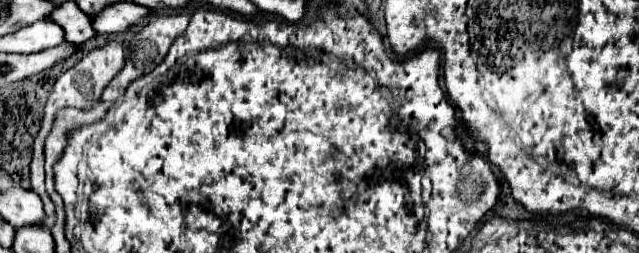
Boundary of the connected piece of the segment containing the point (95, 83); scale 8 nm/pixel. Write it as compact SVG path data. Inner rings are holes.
M107 42L107 44L103 44L101 48L91 50L91 52L85 54L73 68L65 70L65 72L57 78L57 82L55 82L55 86L53 86L53 92L49 94L49 98L47 98L47 102L45 102L41 128L39 128L39 132L37 132L35 140L33 140L33 158L31 158L31 166L29 166L29 168L31 168L31 176L29 176L29 178L31 178L31 190L35 190L35 194L39 194L39 198L43 200L43 210L45 210L45 216L47 216L49 220L55 220L55 206L53 206L53 202L49 200L49 196L47 196L47 192L45 192L45 184L43 184L43 180L45 180L45 172L43 172L43 142L45 142L49 130L51 130L53 116L55 116L55 112L61 110L63 106L75 106L75 108L81 108L81 110L91 108L91 106L99 100L101 92L103 92L105 86L111 82L111 78L123 68L123 62L125 62L125 50L123 50L123 44L119 44L119 42Z

